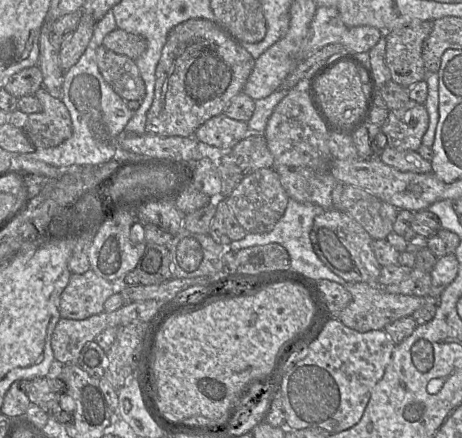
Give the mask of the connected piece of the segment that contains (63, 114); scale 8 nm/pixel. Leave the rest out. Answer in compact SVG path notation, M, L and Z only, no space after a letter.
M41 87L34 96L40 101L42 110L28 114L23 130L36 149L59 146L72 136L70 113L62 100L53 97L45 87Z

